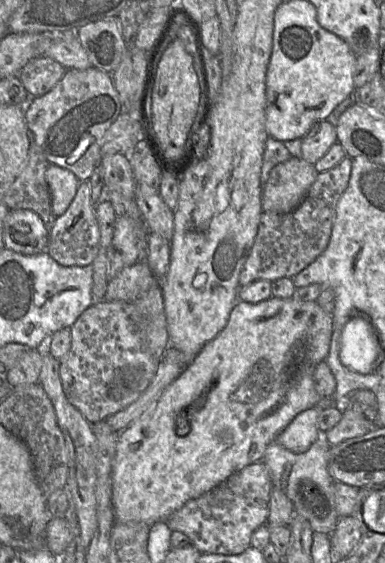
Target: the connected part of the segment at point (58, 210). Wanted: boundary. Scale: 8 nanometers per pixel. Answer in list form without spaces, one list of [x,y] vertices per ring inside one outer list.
[[[54,164],[47,167],[45,179],[51,195],[52,212],[56,217],[60,216],[72,202],[79,180],[71,171]]]

